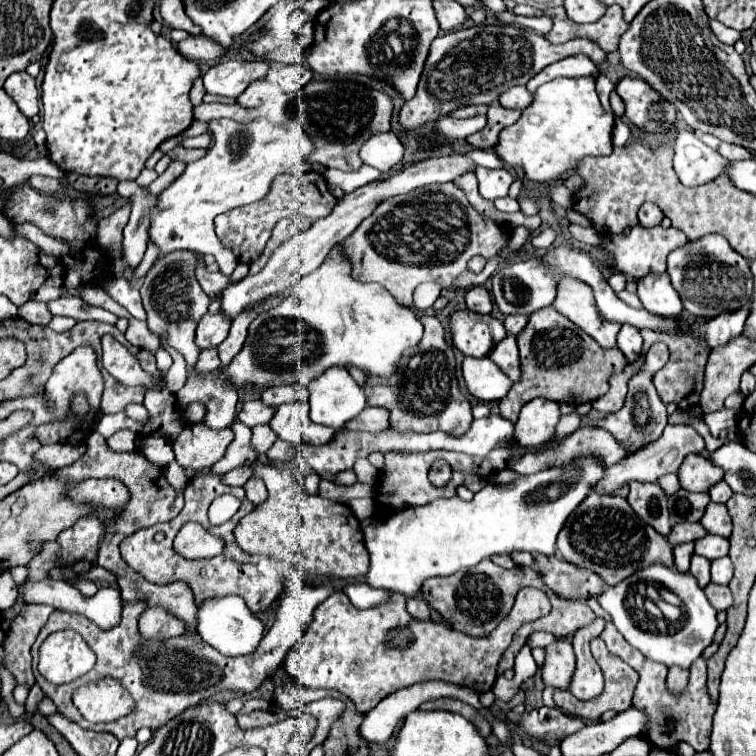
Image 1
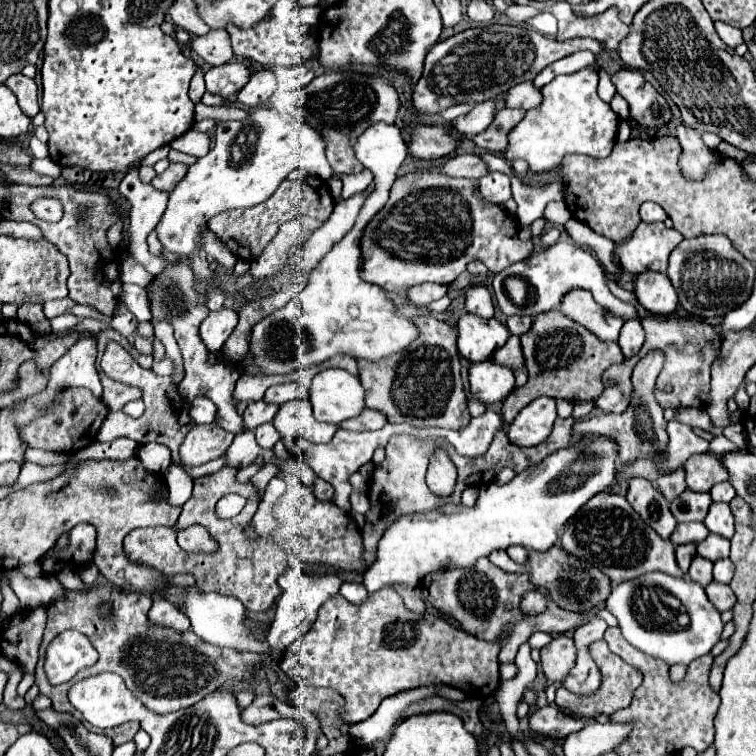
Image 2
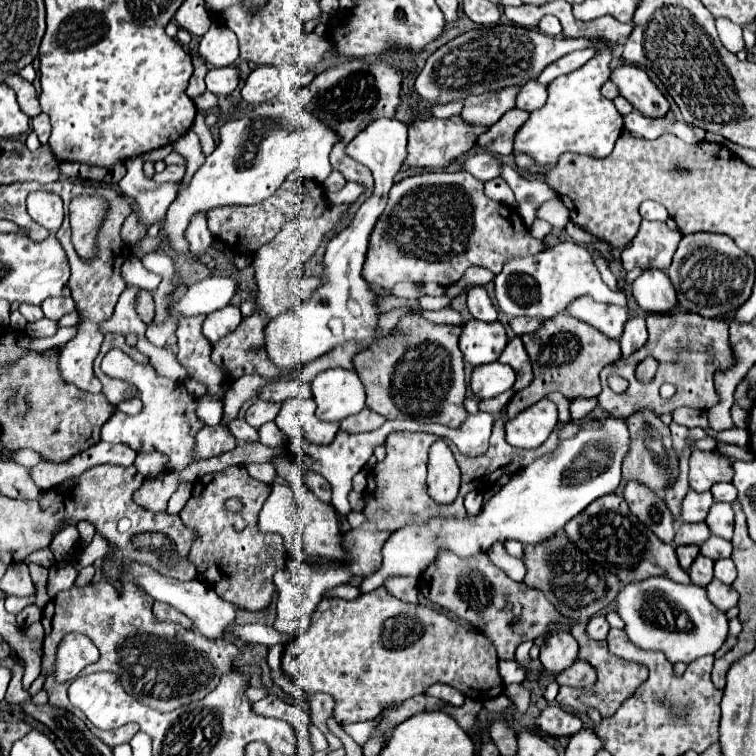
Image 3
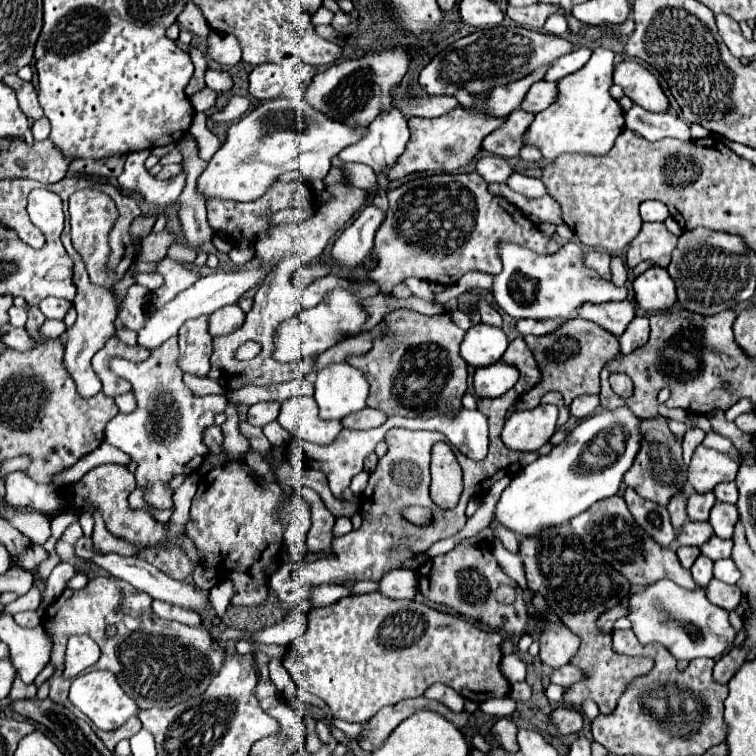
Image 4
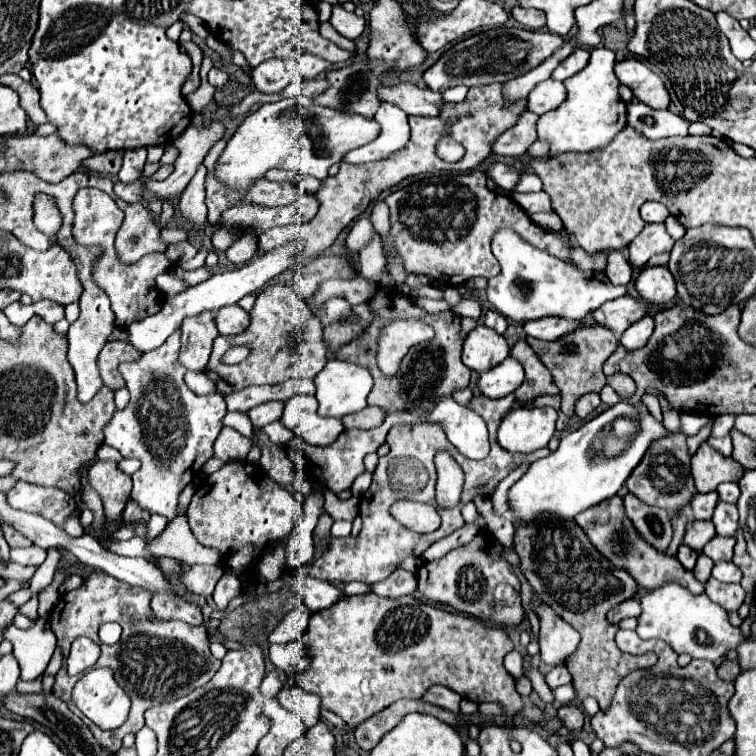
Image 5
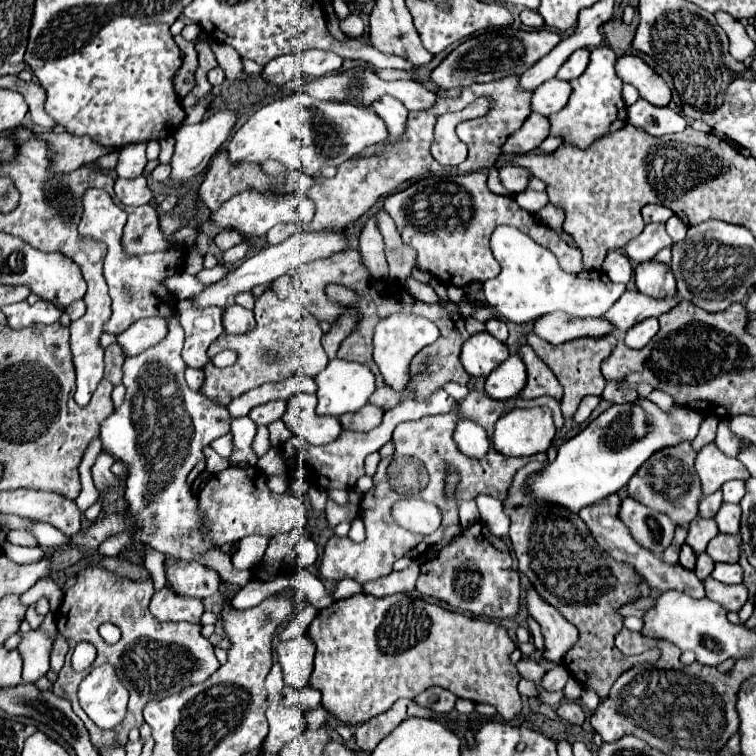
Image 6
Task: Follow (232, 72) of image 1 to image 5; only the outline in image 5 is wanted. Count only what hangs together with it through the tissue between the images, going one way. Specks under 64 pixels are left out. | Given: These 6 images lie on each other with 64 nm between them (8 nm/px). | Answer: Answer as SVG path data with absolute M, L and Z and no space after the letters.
M212 68L208 72L208 82L214 86L214 88L222 88L226 82L228 82L228 74L220 68Z

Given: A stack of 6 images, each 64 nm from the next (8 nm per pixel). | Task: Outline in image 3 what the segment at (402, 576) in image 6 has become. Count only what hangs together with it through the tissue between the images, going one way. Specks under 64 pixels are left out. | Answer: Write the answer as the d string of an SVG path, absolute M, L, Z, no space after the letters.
M396 578L396 580L388 580L386 590L392 592L392 596L408 602L408 604L418 604L418 588L416 588L416 580L408 580L408 578Z

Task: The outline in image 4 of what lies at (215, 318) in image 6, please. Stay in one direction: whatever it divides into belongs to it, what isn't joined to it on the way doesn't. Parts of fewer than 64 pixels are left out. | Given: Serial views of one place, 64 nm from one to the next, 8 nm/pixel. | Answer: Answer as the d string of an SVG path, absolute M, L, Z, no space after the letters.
M208 316L186 320L178 332L180 358L178 366L194 376L206 378L210 374L212 336L208 336Z

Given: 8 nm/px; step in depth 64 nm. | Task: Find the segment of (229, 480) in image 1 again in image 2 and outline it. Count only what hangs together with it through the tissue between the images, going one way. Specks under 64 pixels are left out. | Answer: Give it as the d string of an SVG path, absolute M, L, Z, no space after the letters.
M253 463L247 467L240 468L236 475L237 480L241 483L248 482L264 465L265 463L261 465Z

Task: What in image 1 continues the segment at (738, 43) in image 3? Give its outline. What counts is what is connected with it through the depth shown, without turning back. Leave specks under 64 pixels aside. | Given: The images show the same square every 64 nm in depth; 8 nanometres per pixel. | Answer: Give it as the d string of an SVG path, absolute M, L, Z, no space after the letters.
M710 20L710 30L716 34L716 38L724 44L734 44L738 38L740 38L740 32L738 30L732 30L732 28L726 28L724 24L716 22L716 20Z

